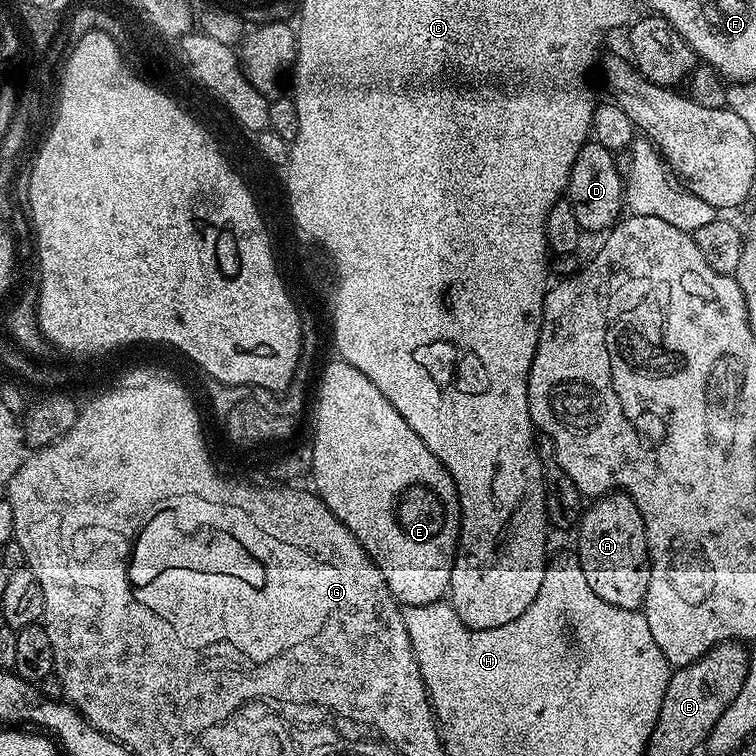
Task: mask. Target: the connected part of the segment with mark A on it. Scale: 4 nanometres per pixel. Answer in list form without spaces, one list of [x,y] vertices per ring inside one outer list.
[[[615,491],[610,492],[606,496],[599,497],[595,502],[583,509],[580,523],[578,525],[578,533],[580,537],[576,540],[576,553],[574,553],[575,559],[578,561],[582,574],[586,578],[586,582],[590,582],[590,590],[594,590],[594,594],[598,594],[598,598],[602,598],[606,602],[610,602],[614,606],[622,606],[623,608],[634,608],[637,610],[643,609],[644,599],[646,598],[646,590],[650,586],[650,558],[648,557],[648,539],[646,538],[646,526],[644,525],[644,519],[642,514],[638,510],[638,506],[634,503],[631,498],[626,495],[625,492]]]

